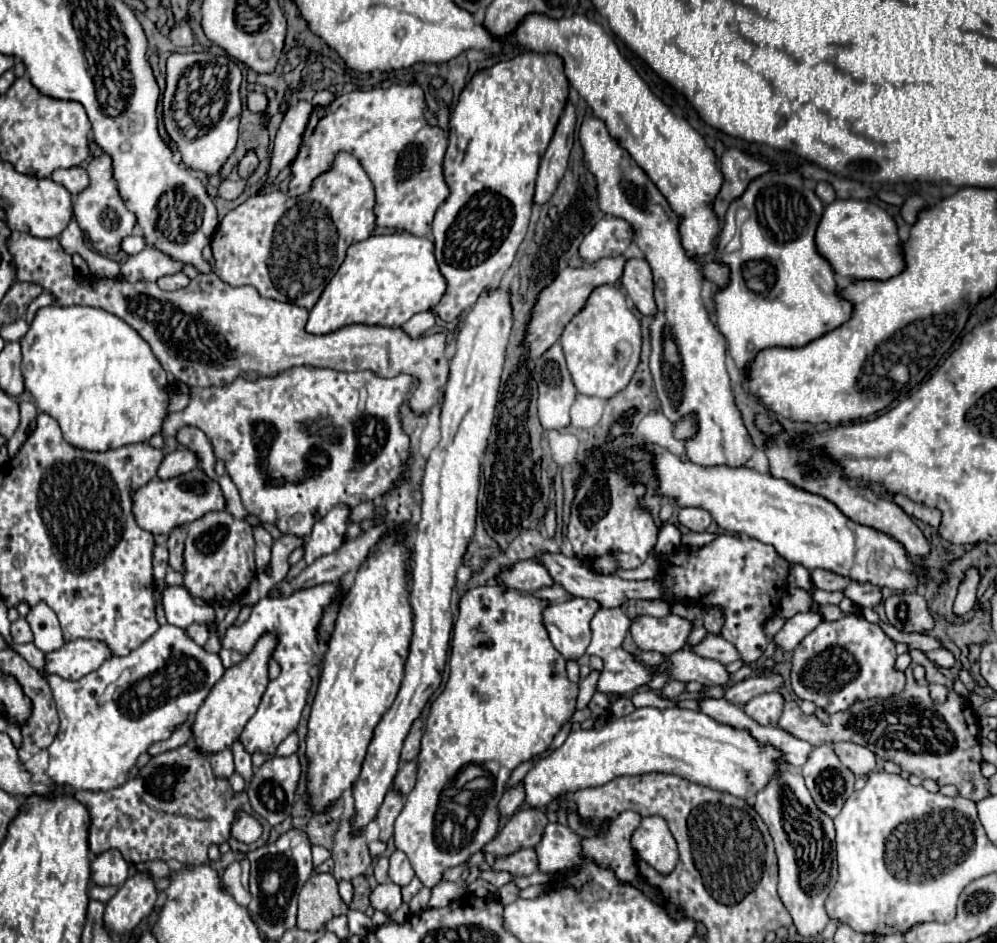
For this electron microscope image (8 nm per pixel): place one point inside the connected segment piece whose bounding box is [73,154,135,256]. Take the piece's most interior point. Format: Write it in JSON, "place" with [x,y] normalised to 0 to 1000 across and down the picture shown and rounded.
{"place":[102,229]}

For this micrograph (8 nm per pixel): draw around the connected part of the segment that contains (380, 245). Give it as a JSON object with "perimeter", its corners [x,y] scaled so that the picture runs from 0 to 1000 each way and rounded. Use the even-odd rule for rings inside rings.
{"perimeter":[[[406,246],[370,250],[348,265],[348,274],[326,303],[320,320],[310,331],[308,352],[330,354],[350,344],[404,346],[414,333],[434,329],[446,312],[448,299],[434,271],[434,257]]]}

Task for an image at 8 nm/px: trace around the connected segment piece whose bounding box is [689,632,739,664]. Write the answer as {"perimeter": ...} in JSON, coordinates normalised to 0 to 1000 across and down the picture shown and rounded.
{"perimeter":[[[713,670],[701,683],[693,685],[691,689],[697,691],[699,696],[713,698],[713,700],[719,700],[723,704],[731,704],[731,702],[741,700],[739,689],[735,687],[735,683],[731,683],[729,679],[725,679],[721,672],[713,672]]]}

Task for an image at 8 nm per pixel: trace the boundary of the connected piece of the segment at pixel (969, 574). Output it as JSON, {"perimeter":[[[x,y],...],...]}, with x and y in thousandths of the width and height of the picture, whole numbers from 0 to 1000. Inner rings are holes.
{"perimeter":[[[970,602],[968,604],[968,611],[966,611],[964,619],[962,619],[962,628],[960,628],[958,643],[956,643],[960,653],[966,653],[966,651],[970,651],[976,645],[976,641],[980,636],[982,615],[984,615],[984,611],[982,611],[980,602]]]}

